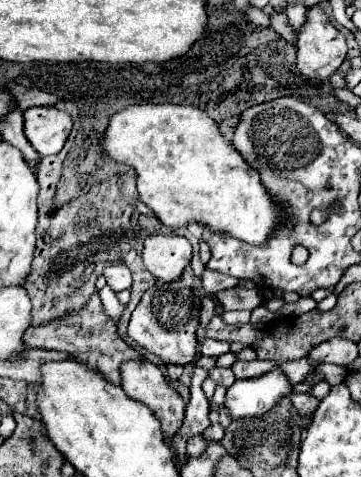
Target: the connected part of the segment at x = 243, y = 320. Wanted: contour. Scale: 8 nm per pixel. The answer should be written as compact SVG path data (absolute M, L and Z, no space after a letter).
M229 311L221 314L222 319L229 325L246 324L250 322L250 311Z

